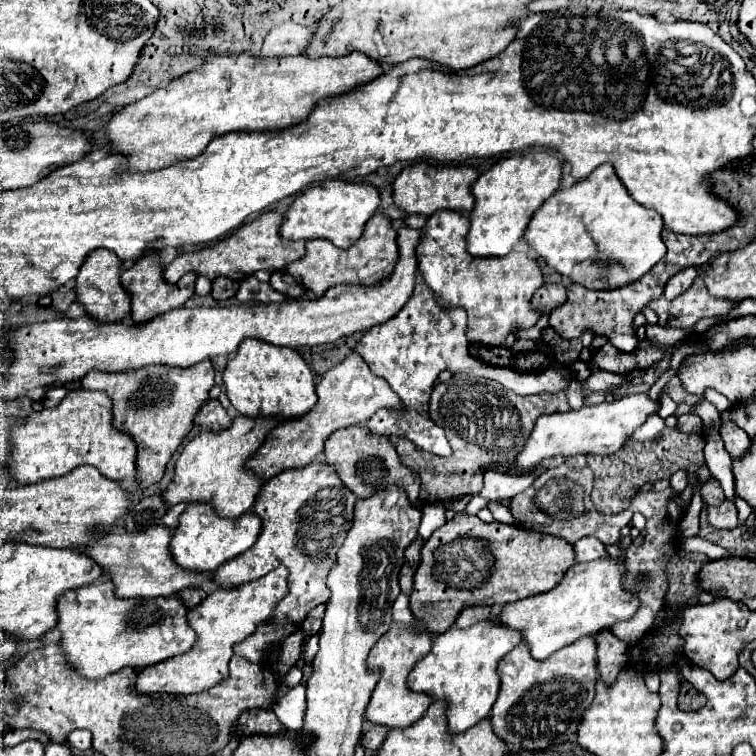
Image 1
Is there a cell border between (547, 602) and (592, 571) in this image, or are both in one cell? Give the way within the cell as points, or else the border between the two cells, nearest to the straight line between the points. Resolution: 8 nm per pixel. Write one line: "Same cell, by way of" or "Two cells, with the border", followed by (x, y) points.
Same cell, by way of (580, 593)

